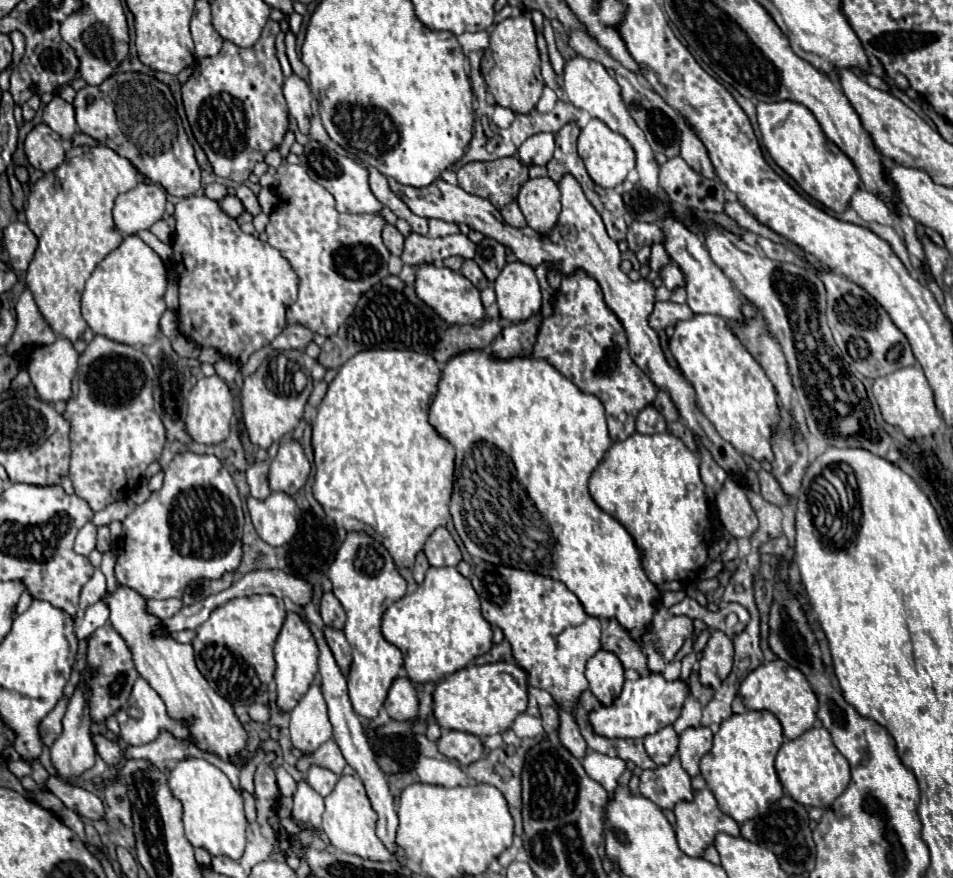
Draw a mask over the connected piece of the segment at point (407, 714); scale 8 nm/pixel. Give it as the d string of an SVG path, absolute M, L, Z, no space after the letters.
M396 678L388 690L384 710L392 720L412 722L418 716L418 696L408 678Z

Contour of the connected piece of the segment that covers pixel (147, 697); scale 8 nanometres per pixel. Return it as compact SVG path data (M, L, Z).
M144 678L136 680L128 702L116 712L116 718L120 724L120 738L130 746L156 740L162 728L178 738L188 738L186 726L168 716L162 698Z

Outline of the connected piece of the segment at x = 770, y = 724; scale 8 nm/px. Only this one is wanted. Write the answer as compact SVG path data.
M772 712L732 714L720 724L712 750L700 760L700 774L716 796L720 810L738 824L766 812L784 794L774 768L776 752L782 742L782 726Z

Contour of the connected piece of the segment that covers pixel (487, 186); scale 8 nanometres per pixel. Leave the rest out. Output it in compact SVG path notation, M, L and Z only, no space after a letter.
M520 158L472 162L458 170L458 186L468 194L486 198L494 208L502 208L516 200L520 186L528 180L528 166Z

